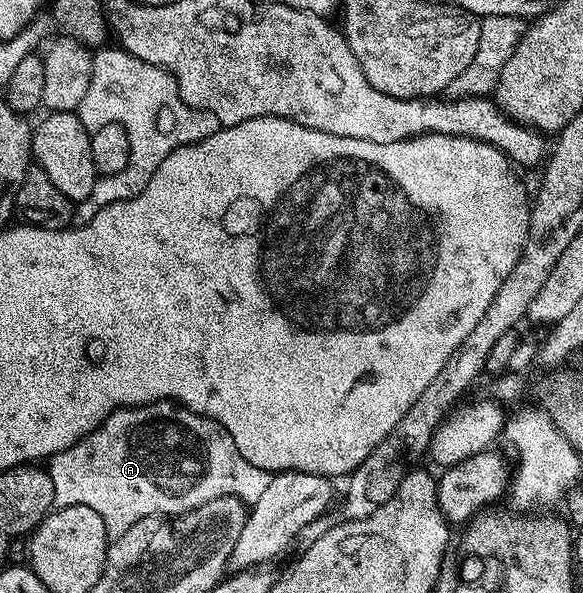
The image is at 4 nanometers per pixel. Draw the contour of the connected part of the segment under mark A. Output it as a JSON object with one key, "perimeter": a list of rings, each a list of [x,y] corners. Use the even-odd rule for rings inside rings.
{"perimeter":[[[151,401],[149,405],[117,407],[92,433],[86,434],[78,443],[55,453],[46,465],[54,483],[54,499],[61,509],[71,505],[90,507],[102,515],[109,538],[121,537],[134,523],[157,515],[188,513],[202,503],[219,497],[239,497],[251,503],[270,487],[273,474],[262,467],[254,467],[234,447],[234,439],[214,419],[198,415],[194,411],[177,407],[171,401]]]}

